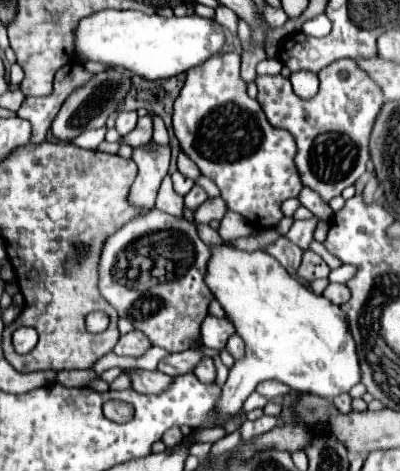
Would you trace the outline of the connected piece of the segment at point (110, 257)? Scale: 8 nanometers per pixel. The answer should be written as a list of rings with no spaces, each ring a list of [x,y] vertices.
[[[152,208],[106,238],[98,264],[98,290],[102,292],[102,298],[116,308],[118,316],[128,318],[136,330],[144,332],[152,340],[154,346],[168,352],[184,352],[200,340],[200,324],[206,318],[208,304],[212,300],[212,292],[204,284],[208,258],[210,248],[200,240],[192,222]]]

